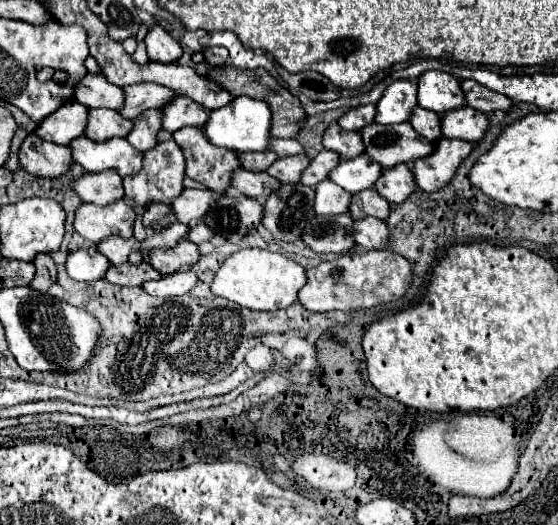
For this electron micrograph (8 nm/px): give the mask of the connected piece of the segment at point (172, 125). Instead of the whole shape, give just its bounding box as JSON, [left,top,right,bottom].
[163,96,207,132]

